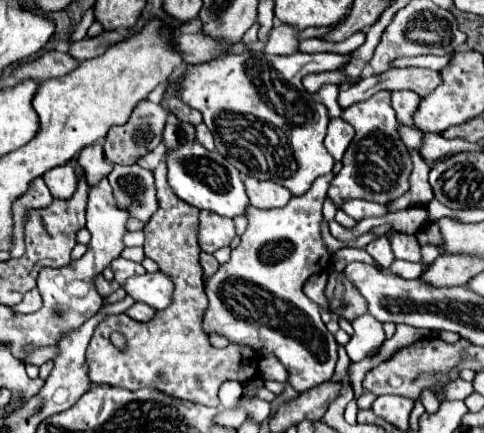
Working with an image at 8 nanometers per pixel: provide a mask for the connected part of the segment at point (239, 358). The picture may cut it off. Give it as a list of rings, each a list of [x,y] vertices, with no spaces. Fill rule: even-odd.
[[[159,163],[159,167],[153,171],[155,175],[155,187],[157,187],[157,199],[159,199],[159,209],[157,213],[147,221],[143,233],[145,233],[145,255],[149,259],[153,259],[159,265],[159,271],[163,271],[165,275],[171,277],[175,289],[173,289],[173,301],[167,309],[157,311],[155,317],[147,323],[139,323],[129,319],[125,313],[121,315],[107,315],[97,327],[95,333],[91,337],[91,343],[87,347],[87,365],[89,365],[89,377],[95,385],[113,385],[113,387],[123,387],[129,391],[137,391],[143,387],[155,387],[171,397],[179,397],[183,401],[191,401],[191,403],[199,403],[199,405],[207,405],[207,407],[217,407],[219,399],[217,399],[217,391],[225,381],[239,381],[241,385],[255,379],[255,375],[259,373],[259,359],[261,355],[251,349],[251,347],[243,347],[239,343],[231,343],[225,349],[215,349],[209,343],[207,333],[203,331],[203,315],[207,309],[207,295],[203,291],[203,271],[199,265],[199,245],[197,245],[197,225],[199,225],[199,211],[197,207],[191,207],[189,203],[183,203],[183,199],[179,199],[171,187],[167,187],[167,163]],[[113,331],[119,331],[127,337],[127,351],[121,353],[119,349],[113,347],[113,343],[109,341],[109,335]]]

